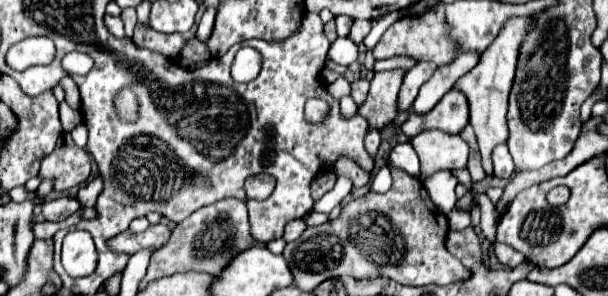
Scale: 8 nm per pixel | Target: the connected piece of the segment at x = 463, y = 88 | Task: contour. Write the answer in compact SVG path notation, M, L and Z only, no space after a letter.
M515 17L515 19L507 21L503 31L493 41L493 45L483 53L483 57L475 65L475 69L465 73L453 85L453 89L459 89L467 97L469 123L475 129L475 135L479 141L479 151L483 157L483 169L487 175L493 175L491 149L499 143L505 143L509 137L509 133L507 133L507 97L509 97L513 77L515 77L515 63L517 63L517 55L519 55L519 45L523 43L523 37L527 35L527 31L531 27L527 21L529 21L529 17Z

